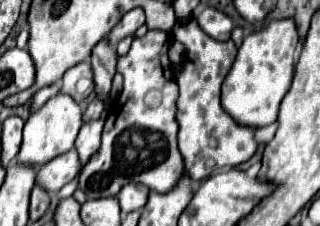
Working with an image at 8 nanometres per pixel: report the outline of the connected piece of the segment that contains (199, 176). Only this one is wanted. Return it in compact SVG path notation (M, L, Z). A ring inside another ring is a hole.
M176 19L174 29L170 31L172 39L184 43L186 47L186 61L176 77L180 87L178 97L178 111L176 121L180 125L178 133L178 147L184 157L184 167L190 173L190 177L196 183L202 183L212 173L236 167L244 161L248 161L256 149L256 127L246 127L236 123L220 105L220 87L226 79L234 59L236 59L236 45L234 41L216 41L210 39L206 33L200 31L200 27L194 23L194 19L188 19L182 23L182 19Z

